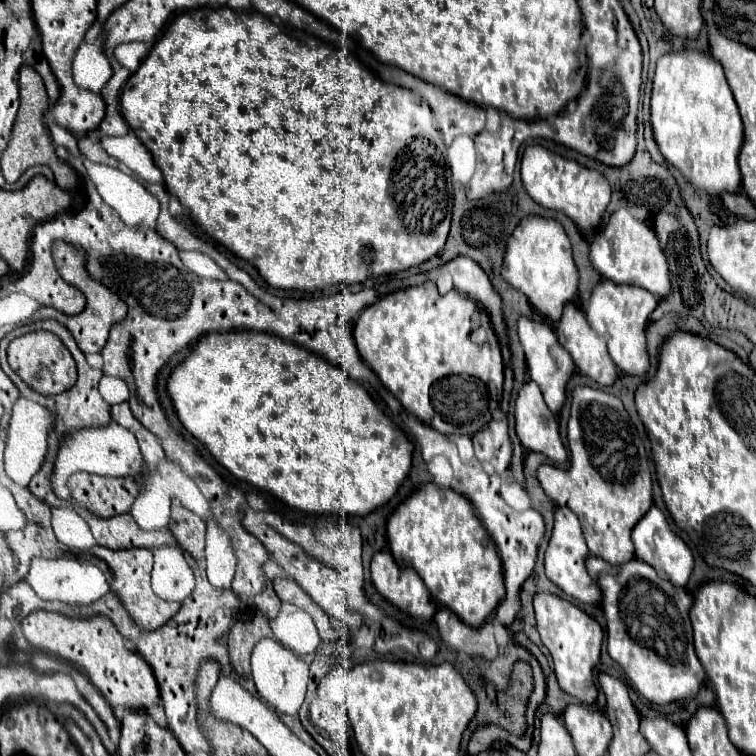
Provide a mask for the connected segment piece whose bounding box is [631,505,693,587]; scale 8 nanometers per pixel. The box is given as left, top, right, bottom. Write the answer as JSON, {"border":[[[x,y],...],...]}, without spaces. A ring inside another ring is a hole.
{"border":[[[655,505],[645,513],[645,517],[633,527],[631,531],[633,545],[635,545],[635,555],[637,559],[643,559],[645,563],[651,563],[665,580],[671,581],[675,587],[683,587],[689,581],[691,569],[693,569],[693,555],[691,549],[685,545],[685,541],[671,529],[667,517],[663,511],[659,511]]]}

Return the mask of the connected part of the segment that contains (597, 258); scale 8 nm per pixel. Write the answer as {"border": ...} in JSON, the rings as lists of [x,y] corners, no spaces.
{"border":[[[623,209],[611,215],[607,227],[599,231],[589,245],[589,261],[601,273],[601,277],[611,279],[613,283],[635,283],[659,297],[665,297],[671,291],[669,265],[659,247],[653,227],[637,221]]]}

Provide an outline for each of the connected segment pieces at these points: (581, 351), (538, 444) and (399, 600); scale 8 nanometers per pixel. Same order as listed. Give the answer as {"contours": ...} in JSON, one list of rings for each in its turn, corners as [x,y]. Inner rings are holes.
{"contours":[[[[567,303],[567,307],[563,307],[561,319],[559,319],[559,323],[555,323],[555,335],[557,335],[559,343],[561,343],[561,345],[567,349],[567,353],[571,355],[571,359],[573,359],[573,363],[575,363],[575,367],[577,367],[579,373],[591,377],[593,381],[597,381],[597,383],[603,385],[603,387],[611,385],[611,383],[617,379],[619,369],[617,369],[615,363],[611,361],[605,343],[603,343],[603,341],[595,335],[595,331],[589,327],[589,323],[587,323],[583,311],[581,311],[577,305]]],[[[533,381],[523,383],[519,389],[515,401],[515,431],[525,449],[539,451],[555,463],[567,461],[557,419],[545,405],[543,395]]],[[[389,551],[375,553],[371,561],[371,579],[377,591],[407,615],[425,621],[435,615],[437,603],[421,577],[413,569],[401,569]]]]}

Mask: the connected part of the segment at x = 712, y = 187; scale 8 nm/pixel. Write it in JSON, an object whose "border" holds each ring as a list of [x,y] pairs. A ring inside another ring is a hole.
{"border":[[[683,49],[681,53],[663,55],[657,61],[657,73],[653,79],[651,93],[651,127],[655,143],[661,155],[681,171],[681,175],[697,189],[711,197],[721,197],[723,193],[737,193],[741,185],[741,173],[737,165],[739,147],[743,141],[743,123],[739,117],[739,107],[735,103],[733,91],[723,75],[717,61],[697,51]]]}

